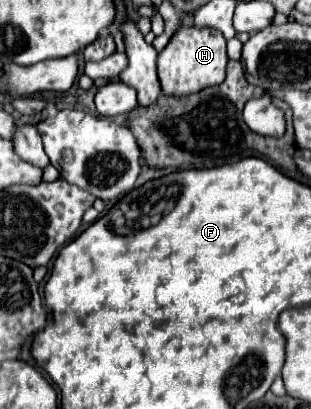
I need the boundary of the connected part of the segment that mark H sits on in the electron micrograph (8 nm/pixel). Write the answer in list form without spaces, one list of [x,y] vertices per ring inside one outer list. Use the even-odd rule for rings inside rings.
[[[181,20],[179,30],[173,34],[169,44],[159,52],[157,58],[157,74],[163,88],[163,94],[187,96],[191,92],[199,92],[199,88],[207,88],[211,84],[221,84],[227,66],[225,38],[215,28],[197,28],[191,20]]]

